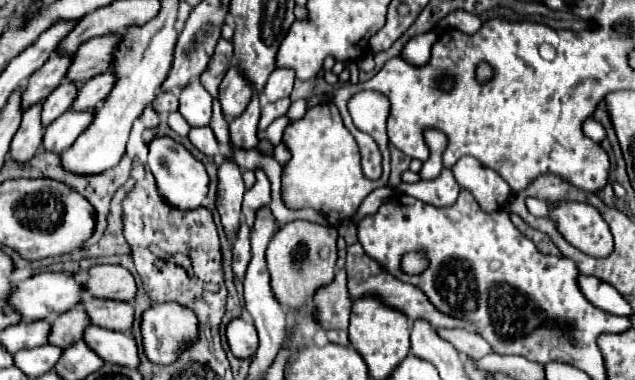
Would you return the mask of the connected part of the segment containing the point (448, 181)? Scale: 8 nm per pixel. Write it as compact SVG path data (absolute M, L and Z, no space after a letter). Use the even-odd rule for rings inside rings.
M442 169L440 177L432 181L418 181L412 185L406 185L406 193L410 197L416 197L424 203L436 205L436 207L448 207L456 201L460 193L460 185L456 183L450 169Z

